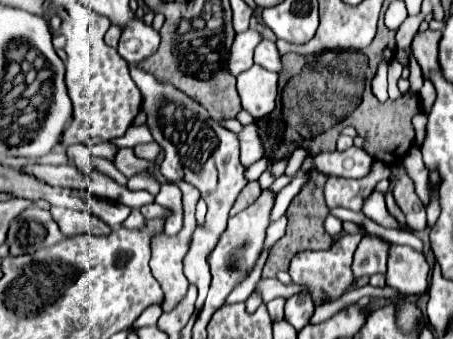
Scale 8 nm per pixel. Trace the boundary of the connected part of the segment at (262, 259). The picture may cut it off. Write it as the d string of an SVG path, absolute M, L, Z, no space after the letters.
M265 250L265 252L263 252L260 255L254 269L251 271L249 276L244 280L244 282L239 283L233 289L233 291L226 299L225 305L245 302L248 299L248 297L254 291L257 282L261 278L262 269L267 260L268 255L269 255L269 250Z

